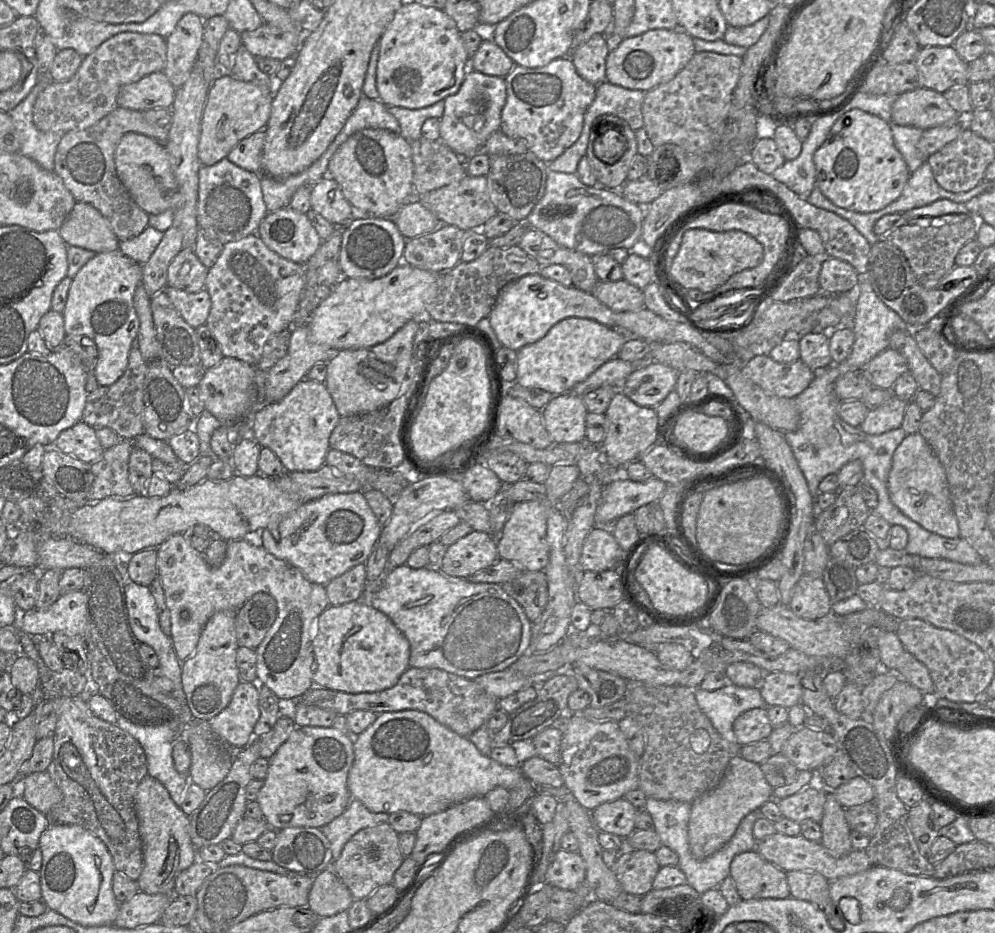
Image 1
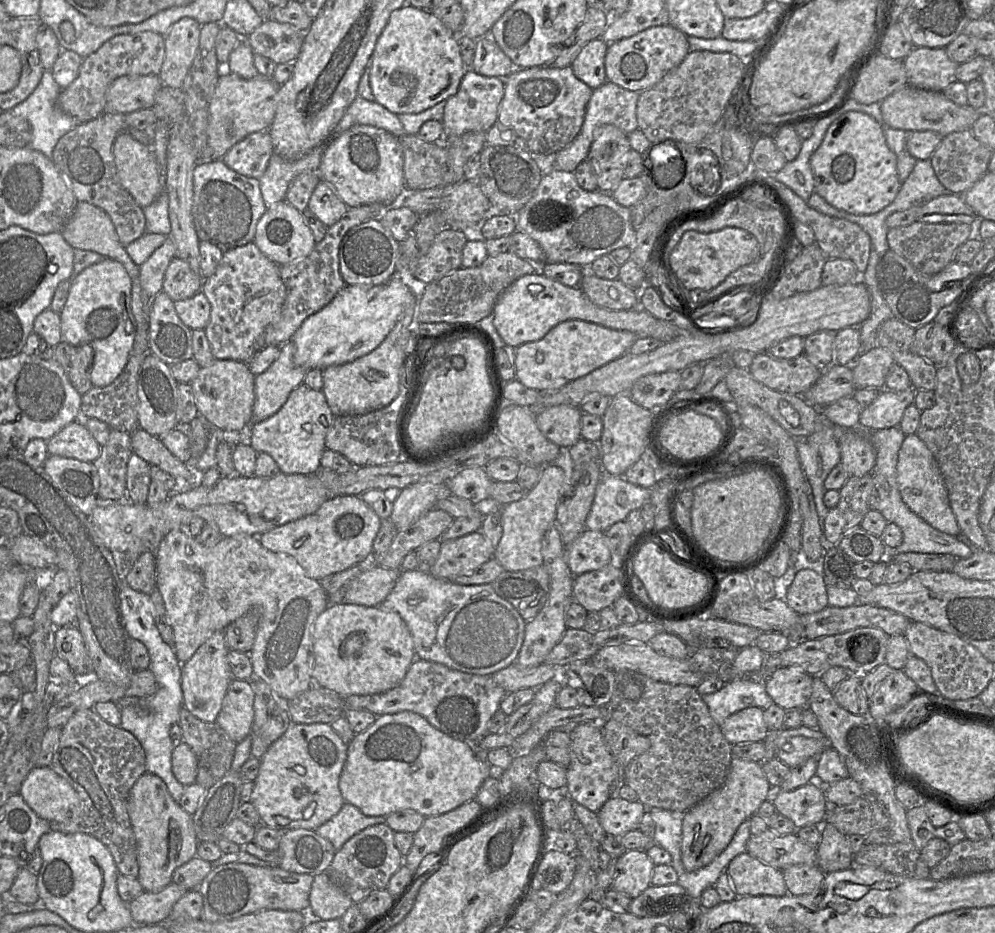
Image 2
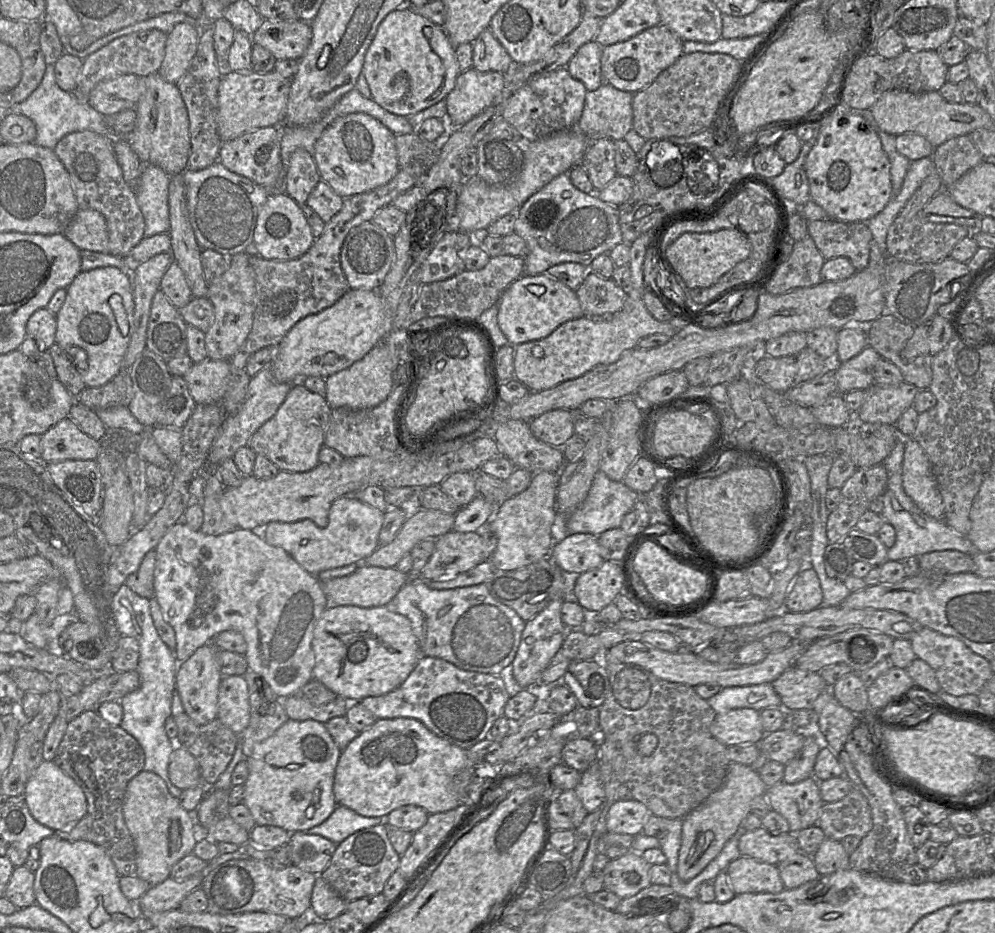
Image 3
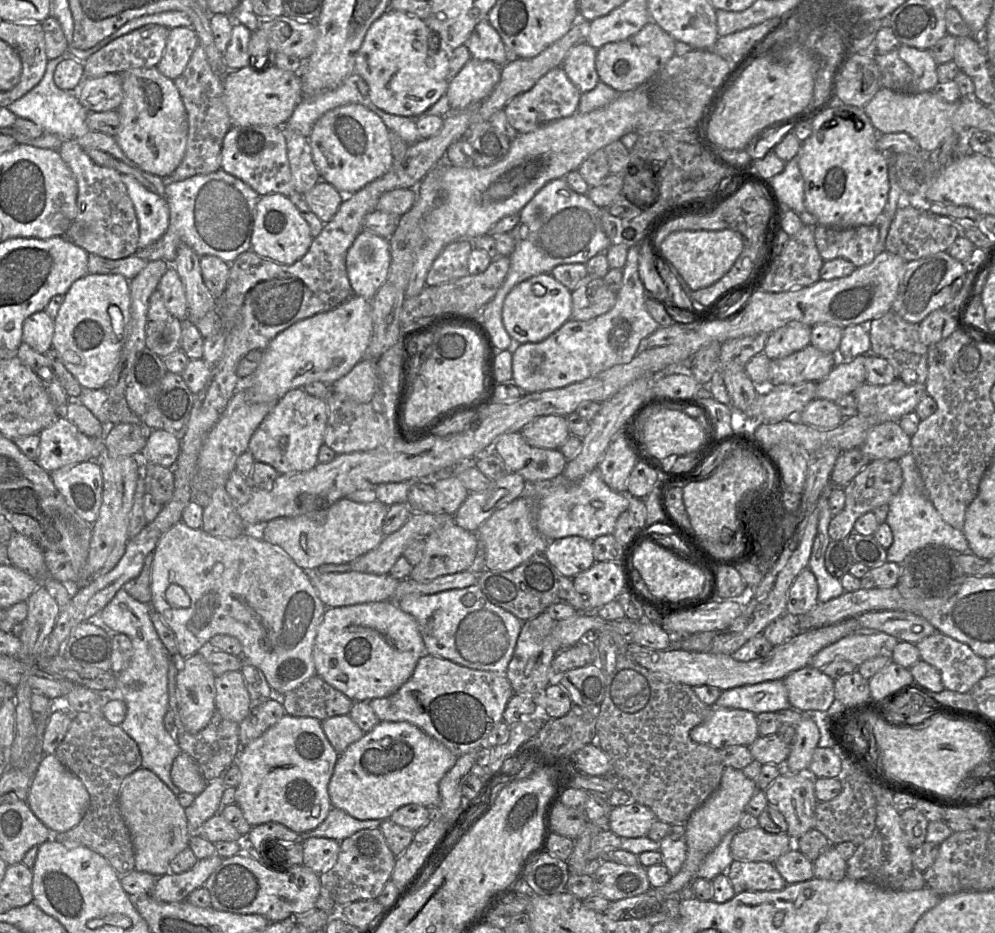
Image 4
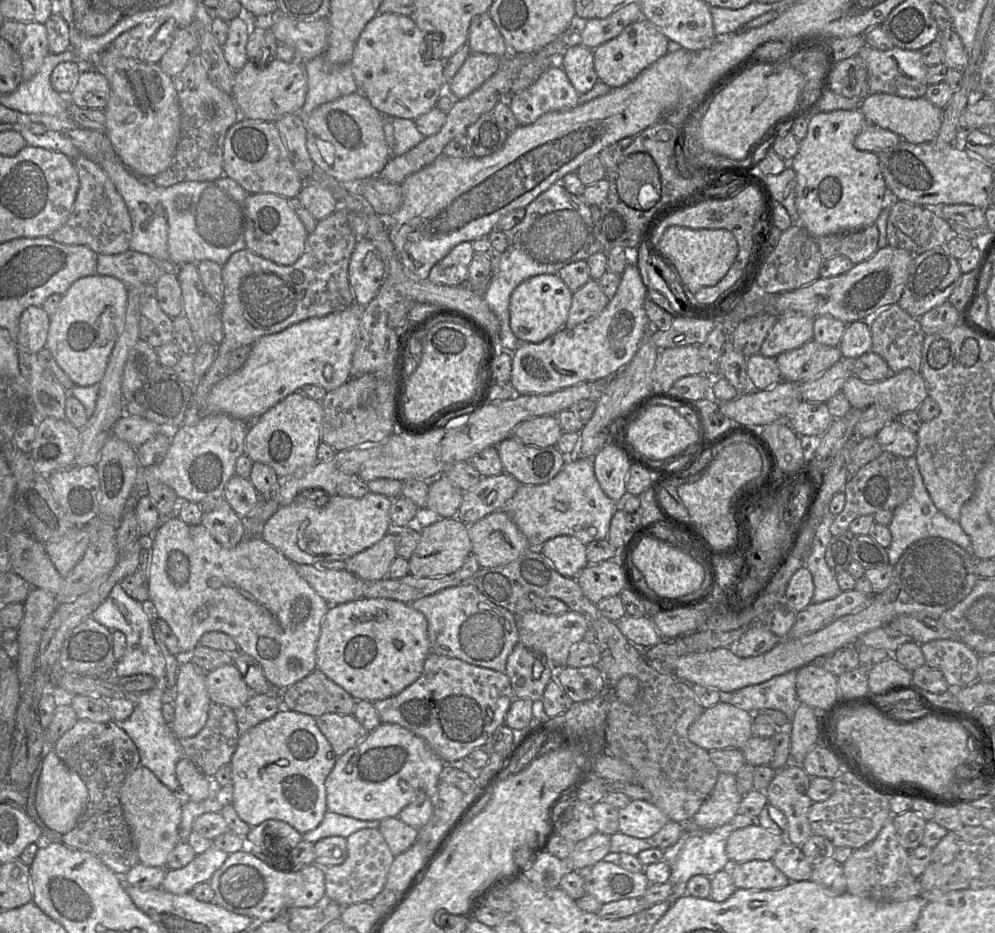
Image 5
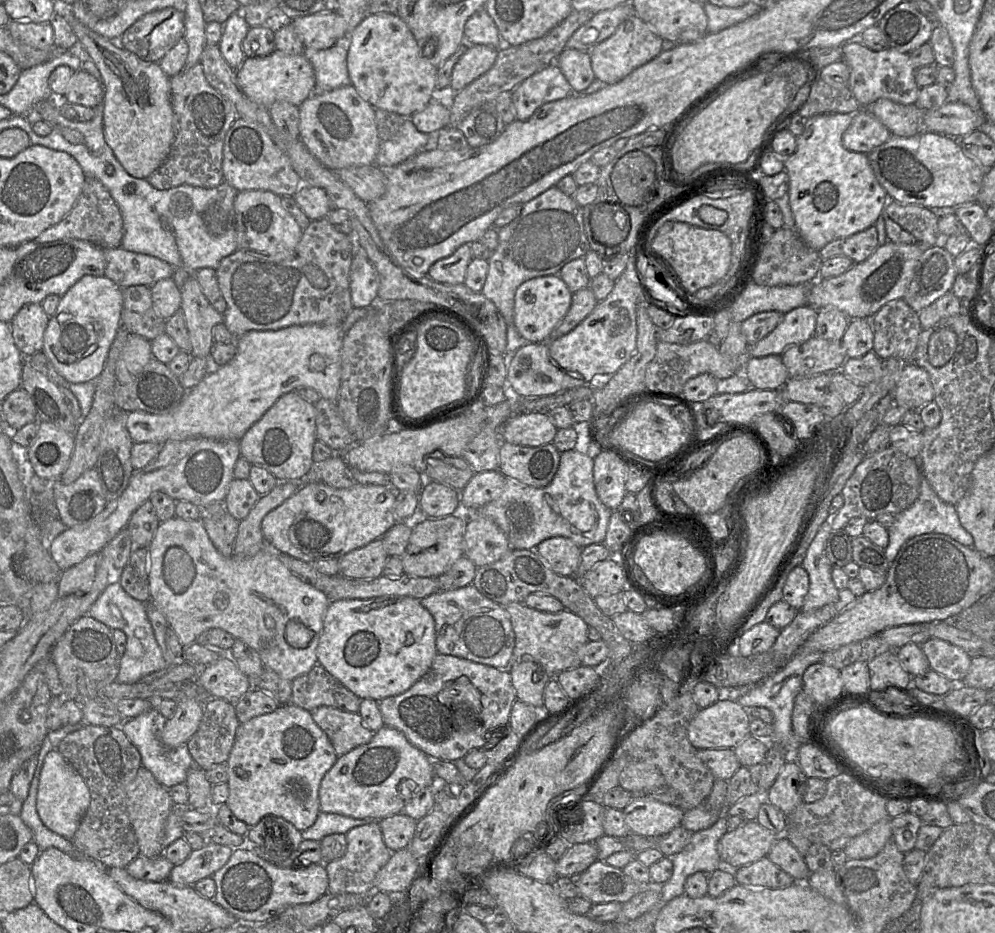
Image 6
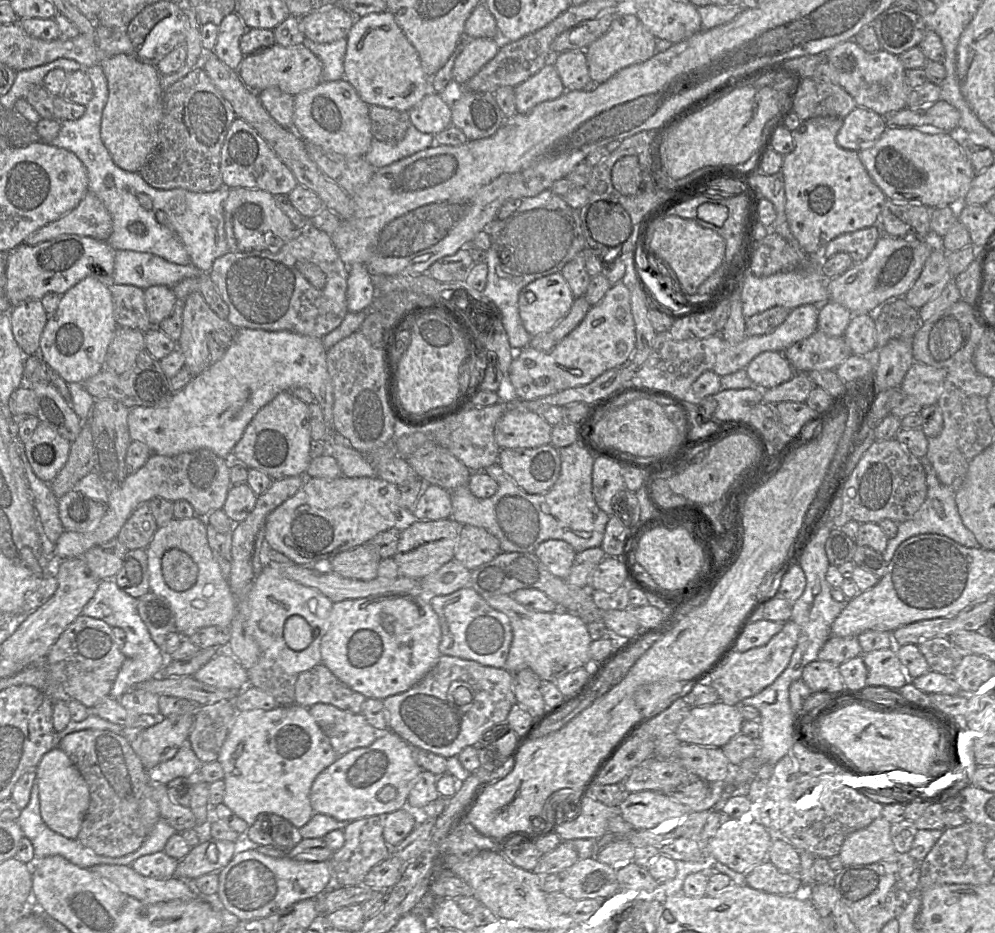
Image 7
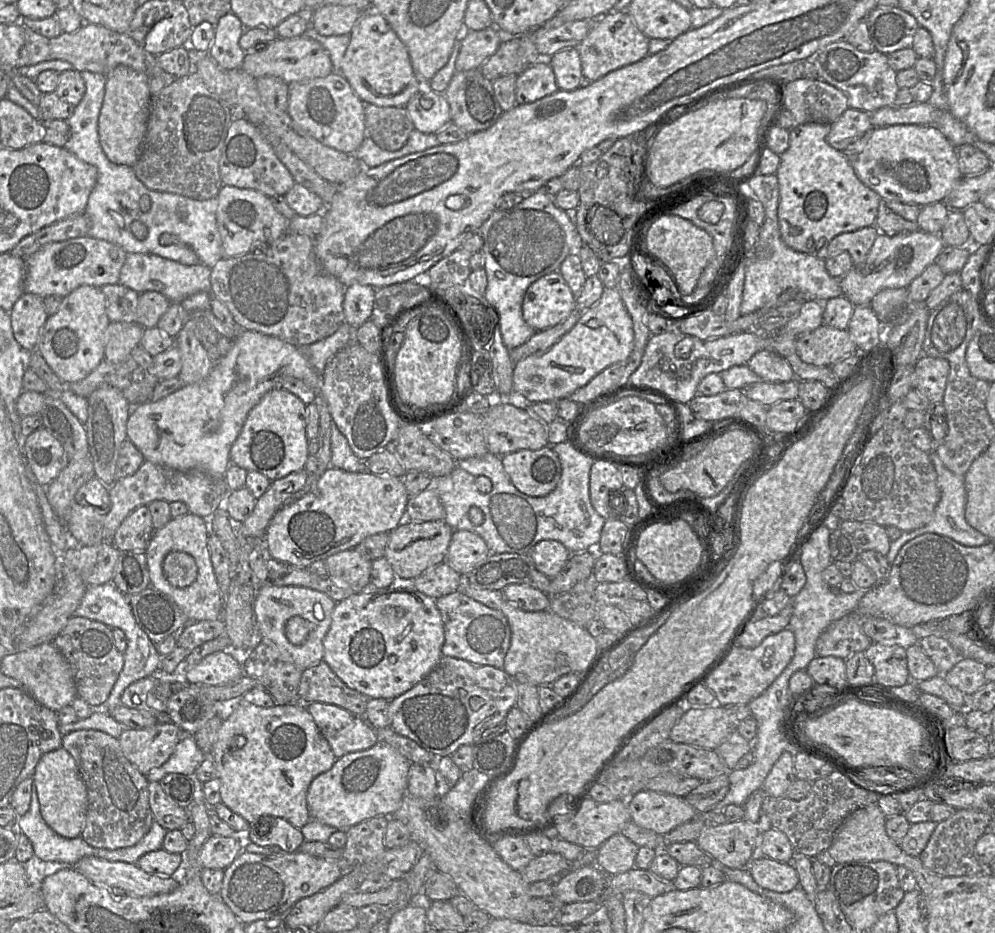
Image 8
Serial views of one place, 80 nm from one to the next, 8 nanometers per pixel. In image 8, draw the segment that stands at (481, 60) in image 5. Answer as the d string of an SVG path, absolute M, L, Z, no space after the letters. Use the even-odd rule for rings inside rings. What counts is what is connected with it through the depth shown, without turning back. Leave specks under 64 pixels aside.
M494 25L483 30L468 30L461 40L461 49L455 63L456 71L480 69L499 48L505 35Z

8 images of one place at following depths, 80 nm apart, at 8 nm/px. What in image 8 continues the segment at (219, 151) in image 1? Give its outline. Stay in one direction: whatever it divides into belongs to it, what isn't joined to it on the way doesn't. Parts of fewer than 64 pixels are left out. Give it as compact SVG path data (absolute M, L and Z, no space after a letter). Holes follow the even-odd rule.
M304 35L294 38L277 37L262 50L246 53L240 68L255 79L274 76L287 84L326 77L333 71L330 56L324 47L315 39Z

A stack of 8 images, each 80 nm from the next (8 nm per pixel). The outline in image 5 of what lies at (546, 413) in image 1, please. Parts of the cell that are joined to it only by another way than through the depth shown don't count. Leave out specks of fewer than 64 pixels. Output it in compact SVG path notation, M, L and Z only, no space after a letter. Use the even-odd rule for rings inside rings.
M545 415L520 423L512 436L527 446L545 448L556 446L563 433L556 415Z

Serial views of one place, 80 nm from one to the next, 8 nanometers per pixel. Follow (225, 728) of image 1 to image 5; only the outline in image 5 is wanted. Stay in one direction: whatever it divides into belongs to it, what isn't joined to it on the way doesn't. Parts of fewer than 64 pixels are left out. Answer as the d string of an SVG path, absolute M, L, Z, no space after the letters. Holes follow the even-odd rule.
M234 663L207 672L206 687L211 702L232 710L241 707L252 694Z

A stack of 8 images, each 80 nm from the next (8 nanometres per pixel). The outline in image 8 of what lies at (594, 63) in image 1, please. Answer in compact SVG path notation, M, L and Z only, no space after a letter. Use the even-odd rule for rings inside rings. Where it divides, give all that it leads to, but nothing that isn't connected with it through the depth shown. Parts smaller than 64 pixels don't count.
M577 47L564 48L550 58L548 63L554 71L558 89L571 91L582 84L582 65Z

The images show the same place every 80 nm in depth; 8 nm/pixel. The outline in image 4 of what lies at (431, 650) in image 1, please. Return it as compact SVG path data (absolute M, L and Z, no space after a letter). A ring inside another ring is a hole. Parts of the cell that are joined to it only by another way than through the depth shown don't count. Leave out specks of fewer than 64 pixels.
M477 584L435 594L408 594L396 603L417 620L425 653L475 670L506 673L523 622L491 603Z

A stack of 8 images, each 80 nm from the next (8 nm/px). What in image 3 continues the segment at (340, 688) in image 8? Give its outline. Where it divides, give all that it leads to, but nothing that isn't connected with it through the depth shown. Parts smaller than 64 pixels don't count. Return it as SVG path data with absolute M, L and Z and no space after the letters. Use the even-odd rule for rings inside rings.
M311 679L299 690L283 699L289 719L316 720L323 724L334 717L345 716L351 702L328 689L316 679Z

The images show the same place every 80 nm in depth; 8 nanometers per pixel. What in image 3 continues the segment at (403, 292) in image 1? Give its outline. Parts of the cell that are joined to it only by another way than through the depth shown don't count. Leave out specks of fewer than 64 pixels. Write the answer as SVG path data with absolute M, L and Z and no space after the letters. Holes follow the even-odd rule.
M349 289L339 300L319 313L298 321L275 348L271 361L273 376L278 382L296 383L303 378L327 378L362 359L385 338L385 310L378 290Z

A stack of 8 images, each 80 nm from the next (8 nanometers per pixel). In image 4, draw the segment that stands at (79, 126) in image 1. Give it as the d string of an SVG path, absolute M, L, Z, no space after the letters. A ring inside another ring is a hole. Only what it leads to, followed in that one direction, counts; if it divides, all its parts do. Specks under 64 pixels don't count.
M158 24L146 25L125 34L91 55L84 62L84 78L97 78L130 69L148 69L158 65L167 43L169 29Z

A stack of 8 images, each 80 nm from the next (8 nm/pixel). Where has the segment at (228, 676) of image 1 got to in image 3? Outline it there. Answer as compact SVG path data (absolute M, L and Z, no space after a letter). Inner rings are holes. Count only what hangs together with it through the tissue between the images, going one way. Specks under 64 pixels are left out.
M208 643L199 647L186 661L180 662L177 668L176 691L185 712L198 725L207 724L217 718L218 691L223 677L217 661L217 651L212 643Z

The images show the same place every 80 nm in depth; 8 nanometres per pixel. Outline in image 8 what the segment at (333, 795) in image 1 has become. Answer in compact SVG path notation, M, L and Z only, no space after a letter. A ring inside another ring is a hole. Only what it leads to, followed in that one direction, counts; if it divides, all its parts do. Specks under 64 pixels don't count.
M242 698L230 700L235 700L233 710L223 721L208 756L214 761L217 776L221 781L221 803L249 824L257 822L262 816L273 816L283 818L301 830L311 819L307 805L307 792L311 782L318 775L330 770L337 760L329 743L321 734L306 705L302 703L294 702L263 708ZM238 737L245 737L245 744L237 748L231 744Z

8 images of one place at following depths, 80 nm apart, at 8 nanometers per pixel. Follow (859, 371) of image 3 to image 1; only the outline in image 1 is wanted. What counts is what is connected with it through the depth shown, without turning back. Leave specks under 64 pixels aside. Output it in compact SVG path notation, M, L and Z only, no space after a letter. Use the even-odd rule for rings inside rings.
M888 347L862 367L872 386L891 389L896 379L909 371L907 360L896 350Z

